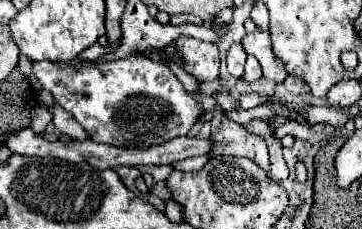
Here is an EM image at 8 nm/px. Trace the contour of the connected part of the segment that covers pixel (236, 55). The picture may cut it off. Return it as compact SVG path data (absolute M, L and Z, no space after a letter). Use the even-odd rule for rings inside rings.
M235 43L235 45L229 49L229 53L227 53L227 69L229 69L229 73L231 73L235 79L241 79L243 67L245 67L245 59L247 59L247 55L245 55L241 43Z

